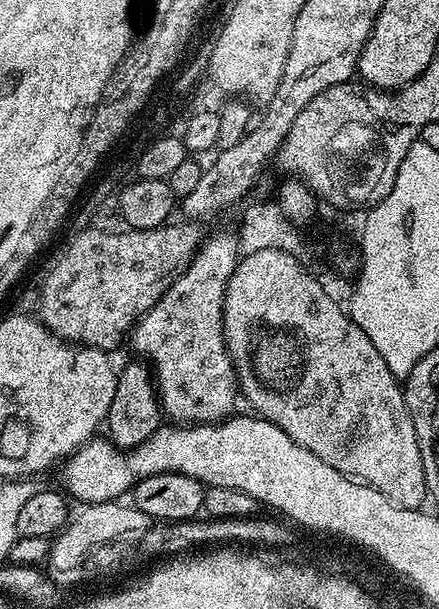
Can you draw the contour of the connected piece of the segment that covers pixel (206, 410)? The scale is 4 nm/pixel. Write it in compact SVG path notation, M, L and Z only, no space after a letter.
M227 232L220 236L208 235L199 245L190 266L171 283L169 290L165 290L162 298L129 333L129 344L131 340L132 350L139 355L136 357L146 361L154 375L164 417L179 426L220 423L236 411L235 399L238 401L241 396L239 381L235 378L235 365L231 362L223 337L223 295L227 279L235 273L241 259L234 240L235 236Z

